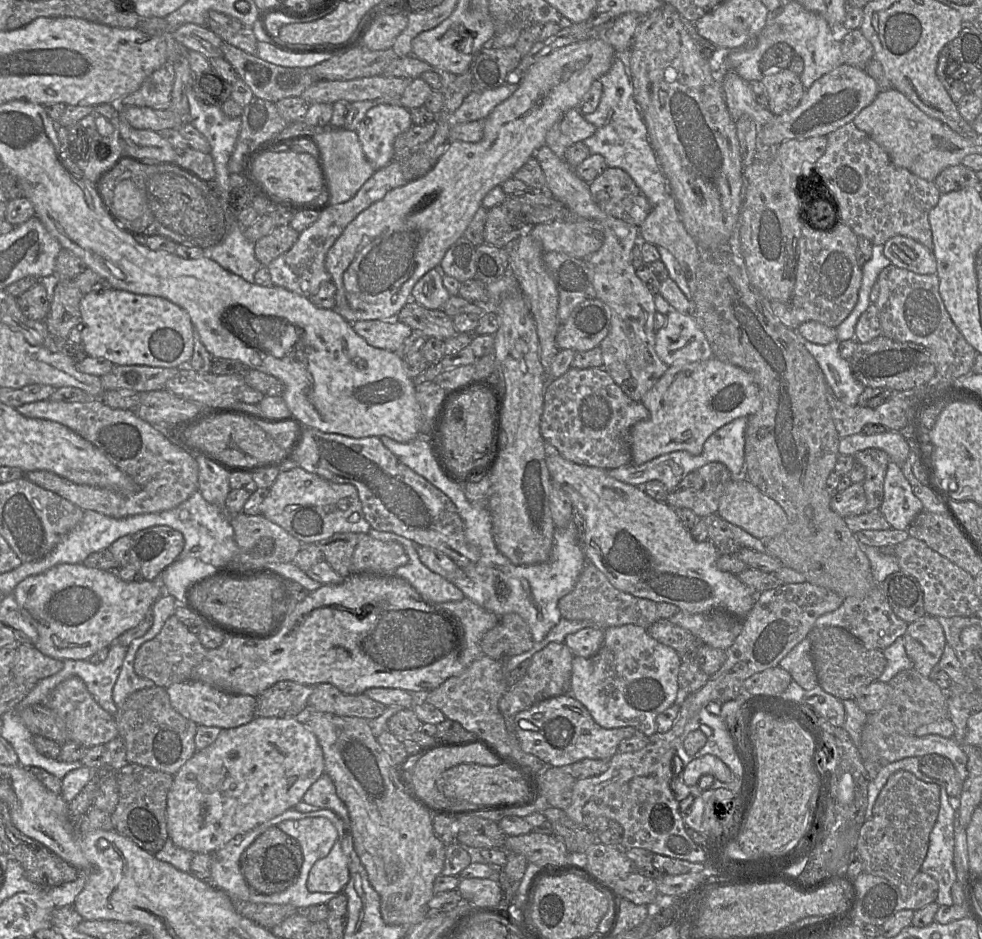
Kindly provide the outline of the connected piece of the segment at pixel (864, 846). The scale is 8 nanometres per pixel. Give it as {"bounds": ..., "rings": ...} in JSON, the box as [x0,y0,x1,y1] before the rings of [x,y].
{"bounds":[856,770,940,898],"rings":[[[901,770],[891,775],[876,799],[871,819],[863,824],[856,846],[856,857],[863,865],[863,871],[883,877],[894,884],[900,895],[907,898],[914,876],[921,870],[929,847],[930,833],[940,810],[940,787],[918,779],[913,773]]]}

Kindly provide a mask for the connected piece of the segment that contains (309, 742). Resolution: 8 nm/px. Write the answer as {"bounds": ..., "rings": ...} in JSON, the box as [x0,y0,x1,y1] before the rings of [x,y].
{"bounds":[167,717,323,854],"rings":[[[255,717],[239,727],[222,729],[211,745],[196,751],[174,775],[167,798],[168,836],[182,849],[212,854],[235,837],[293,809],[323,773],[322,748],[301,717]]]}

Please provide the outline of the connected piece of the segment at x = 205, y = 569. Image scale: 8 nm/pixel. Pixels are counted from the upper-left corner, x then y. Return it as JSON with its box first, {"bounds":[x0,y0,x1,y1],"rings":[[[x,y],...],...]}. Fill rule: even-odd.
{"bounds":[160,557,216,605],"rings":[[[196,557],[177,559],[161,574],[160,582],[168,594],[174,596],[179,605],[183,605],[184,593],[188,584],[198,578],[208,575],[216,567],[207,564]]]}

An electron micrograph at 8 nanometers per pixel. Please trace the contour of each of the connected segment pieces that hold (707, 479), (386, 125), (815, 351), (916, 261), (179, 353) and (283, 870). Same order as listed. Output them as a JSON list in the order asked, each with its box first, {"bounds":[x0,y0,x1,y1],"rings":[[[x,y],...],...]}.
[{"bounds":[665,463,731,518],"rings":[[[708,463],[690,472],[668,493],[665,502],[674,509],[690,509],[703,518],[717,513],[720,498],[731,479],[731,473],[724,464]]]},{"bounds":[356,103,412,170],"rings":[[[377,103],[369,109],[356,133],[367,160],[375,170],[393,160],[396,137],[412,125],[410,110],[401,104]]]},{"bounds":[800,336,865,405],"rings":[[[801,336],[800,341],[819,364],[835,397],[845,405],[857,405],[865,387],[854,377],[849,360],[840,356],[840,342],[836,340],[827,345],[819,345]]]},{"bounds":[883,235,936,274],"rings":[[[895,235],[883,245],[884,256],[891,264],[916,274],[935,274],[936,259],[929,249],[912,238]]]},{"bounds":[80,288,194,366],"rings":[[[110,288],[83,295],[80,312],[84,325],[81,343],[88,356],[105,358],[115,366],[189,366],[194,352],[191,318],[184,309],[165,298]]]},{"bounds":[240,825,303,893],"rings":[[[277,825],[269,827],[242,853],[240,866],[248,885],[259,893],[282,892],[298,879],[303,864],[300,844]]]}]

